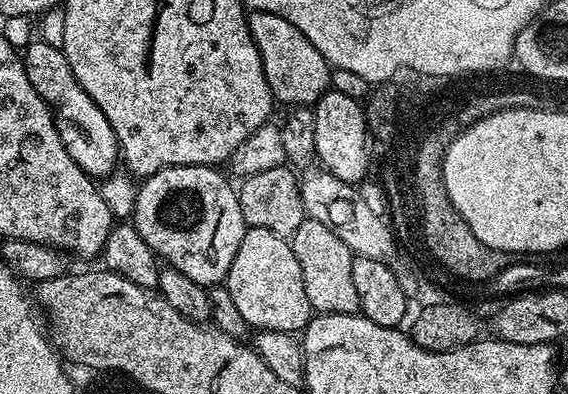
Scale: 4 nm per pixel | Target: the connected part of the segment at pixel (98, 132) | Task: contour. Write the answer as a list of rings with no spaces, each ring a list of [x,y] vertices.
[[[35,39],[22,50],[21,56],[25,75],[29,75],[29,83],[33,83],[33,91],[37,91],[37,95],[41,95],[53,110],[55,126],[65,151],[69,151],[72,159],[92,179],[106,179],[114,174],[117,169],[115,161],[117,165],[121,157],[119,140],[113,127],[109,127],[109,119],[105,119],[101,107],[97,107],[97,103],[85,95],[81,83],[77,83],[62,48],[58,44],[50,45],[47,41]]]

